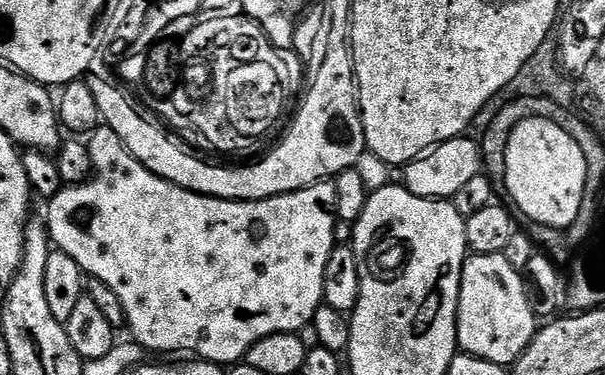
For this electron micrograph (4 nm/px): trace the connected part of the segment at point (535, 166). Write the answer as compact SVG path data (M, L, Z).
M522 118L520 119L515 130L512 131L509 140L508 147L504 150L504 190L506 194L516 201L515 209L525 215L523 216L527 221L537 222L543 226L548 226L551 230L567 230L568 227L574 223L580 221L580 210L586 204L586 191L588 190L588 157L582 152L582 148L578 148L578 144L574 140L574 136L570 136L570 132L566 132L561 128L559 121L552 118Z

